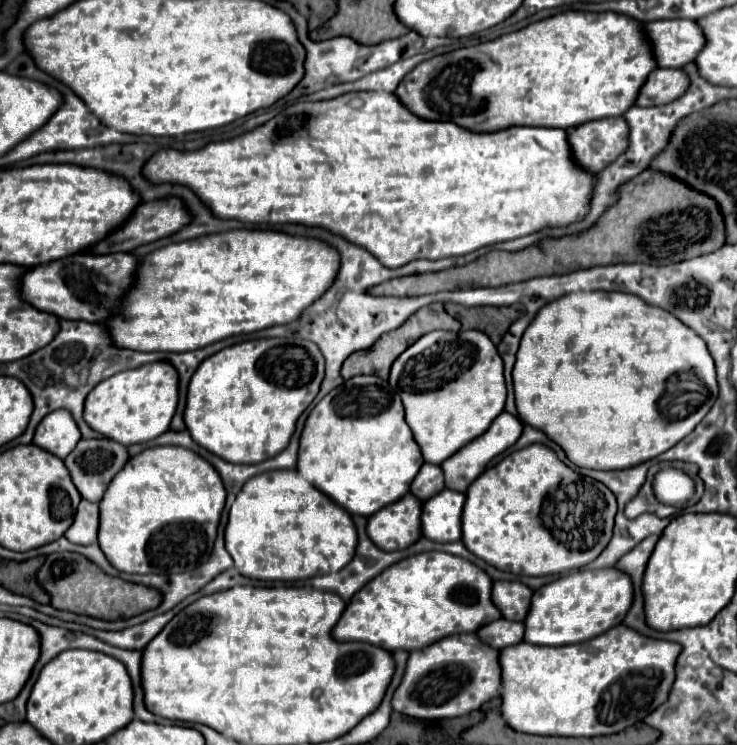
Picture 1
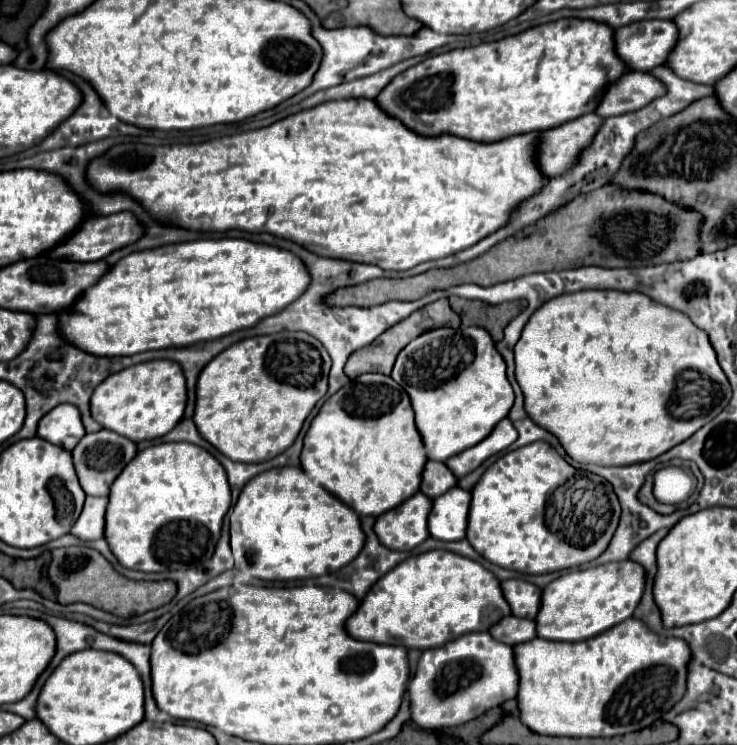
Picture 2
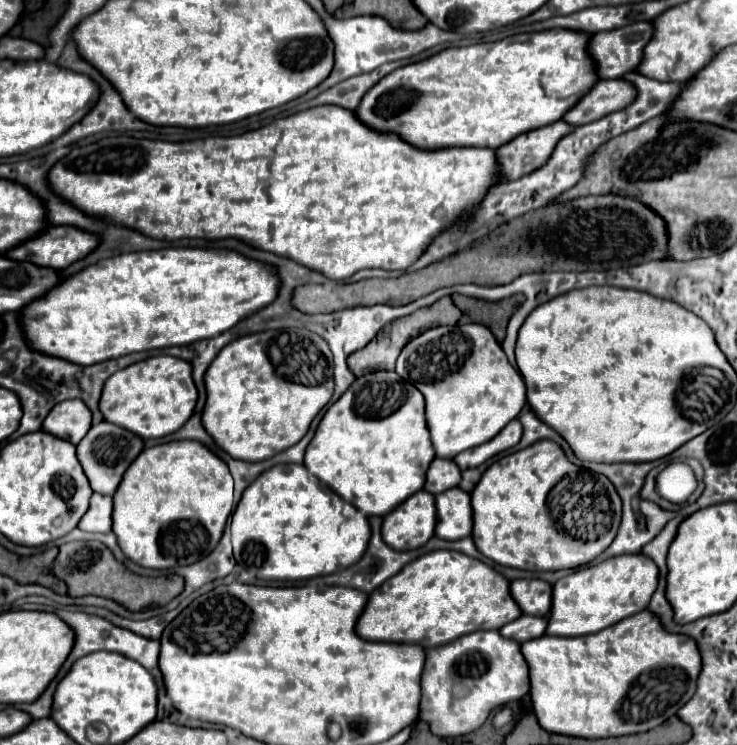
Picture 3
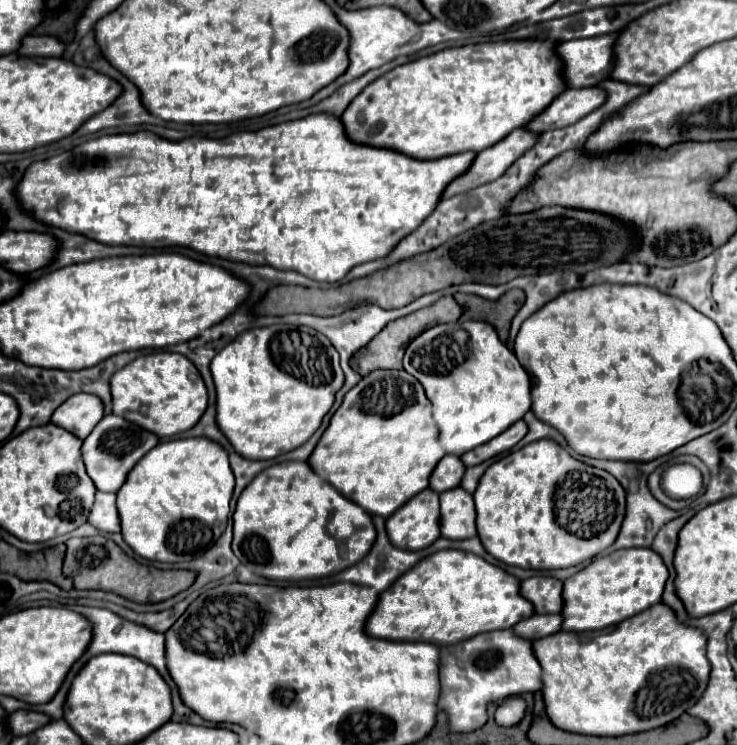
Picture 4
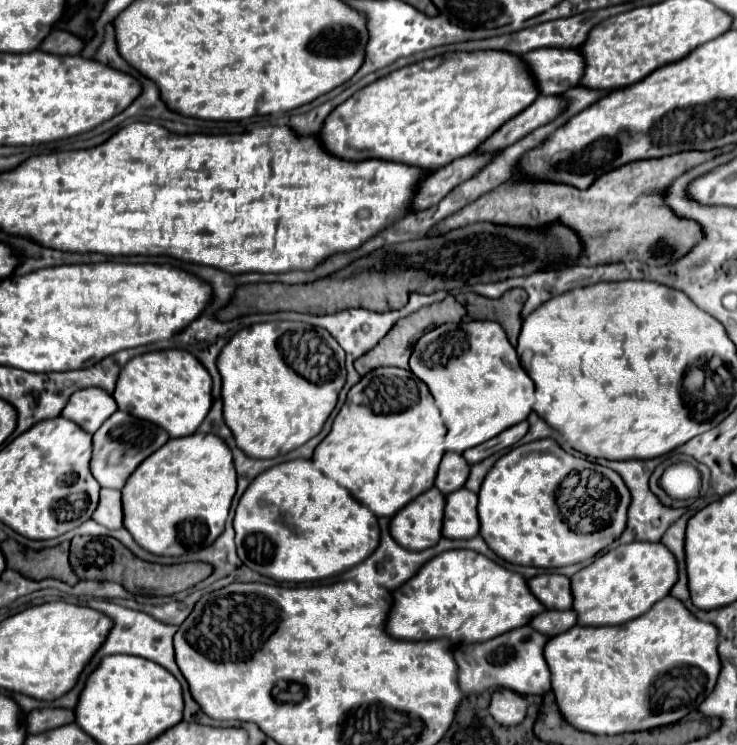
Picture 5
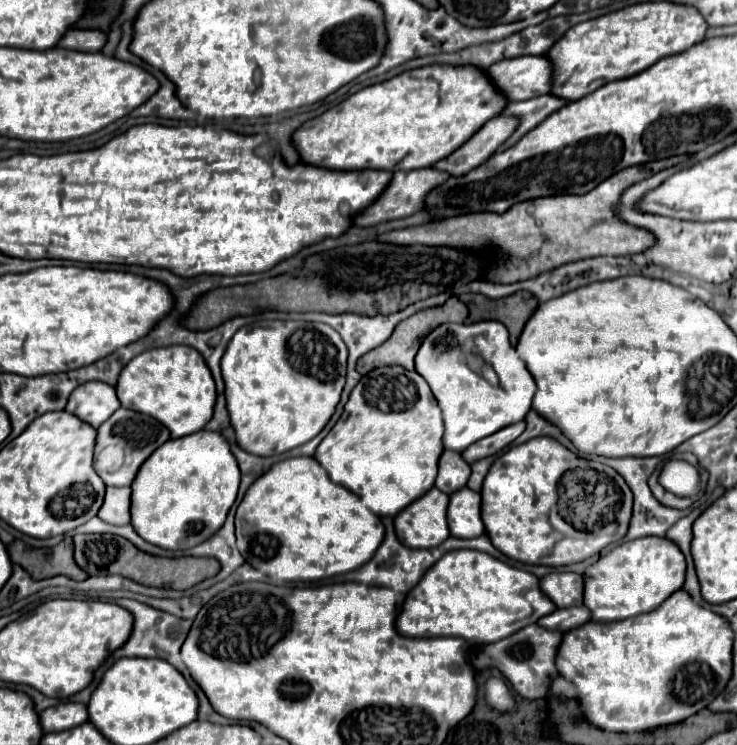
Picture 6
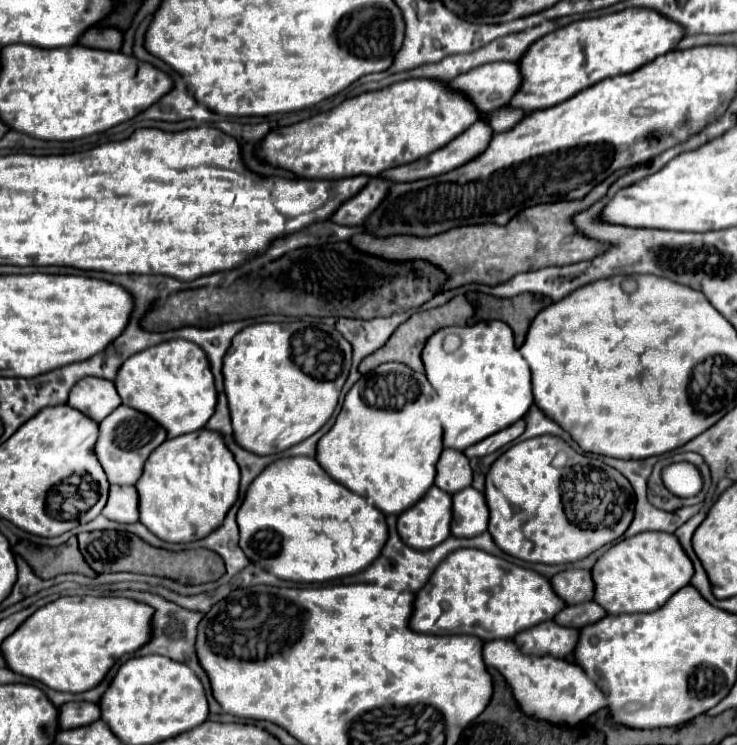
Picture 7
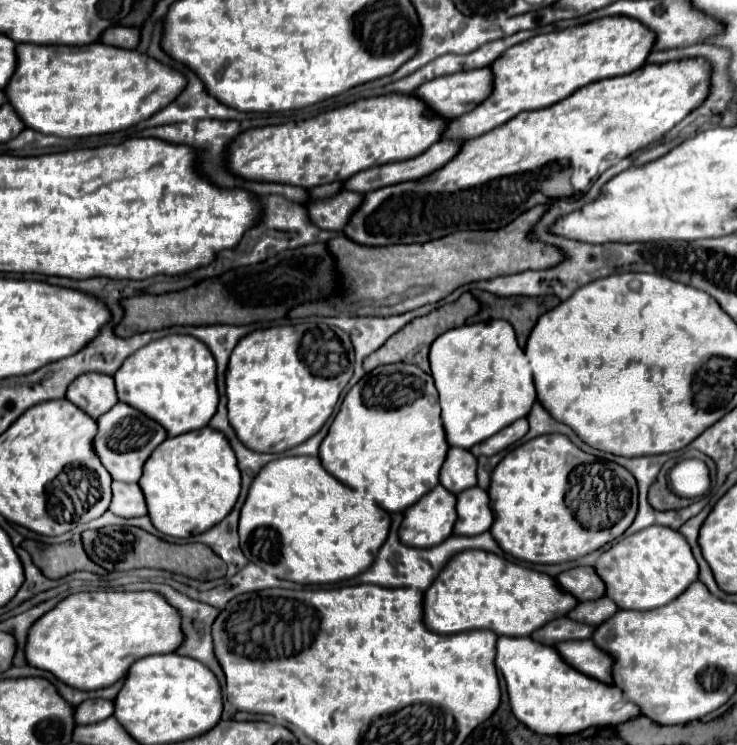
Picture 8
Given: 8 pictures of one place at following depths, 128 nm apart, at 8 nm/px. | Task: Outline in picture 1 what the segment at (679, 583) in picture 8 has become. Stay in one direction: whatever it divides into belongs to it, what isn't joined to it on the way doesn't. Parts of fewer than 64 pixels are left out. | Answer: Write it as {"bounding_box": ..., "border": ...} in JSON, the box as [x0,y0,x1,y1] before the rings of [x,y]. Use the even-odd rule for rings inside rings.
{"bounding_box":[524,568,634,646],"border":[[[618,568],[606,570],[578,570],[560,576],[532,596],[530,612],[524,620],[526,634],[524,640],[542,646],[562,646],[586,642],[594,636],[604,634],[612,626],[618,626],[632,606],[634,588],[630,576]]]}

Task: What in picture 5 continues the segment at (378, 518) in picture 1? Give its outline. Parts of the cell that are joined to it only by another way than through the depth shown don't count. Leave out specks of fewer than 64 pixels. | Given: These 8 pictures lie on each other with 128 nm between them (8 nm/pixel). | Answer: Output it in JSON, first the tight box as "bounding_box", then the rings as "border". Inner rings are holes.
{"bounding_box":[390,488,444,550],"border":[[[436,488],[426,490],[406,504],[390,522],[390,534],[406,550],[426,550],[442,538],[444,494]]]}

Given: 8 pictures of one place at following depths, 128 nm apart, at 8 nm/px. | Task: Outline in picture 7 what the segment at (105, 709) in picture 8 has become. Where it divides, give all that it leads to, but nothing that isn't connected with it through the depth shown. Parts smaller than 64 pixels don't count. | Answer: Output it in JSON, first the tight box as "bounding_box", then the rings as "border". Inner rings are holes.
{"bounding_box":[58,702,102,728],"border":[[[68,702],[60,706],[58,722],[60,722],[60,728],[78,728],[78,726],[96,722],[100,714],[102,714],[100,706],[94,702]]]}

